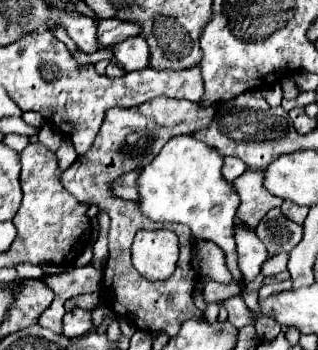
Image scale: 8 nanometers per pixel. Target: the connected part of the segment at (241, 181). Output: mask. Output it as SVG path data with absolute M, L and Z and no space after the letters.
M247 170L243 172L233 186L239 194L239 210L237 210L237 222L249 230L253 230L261 218L271 210L283 204L281 198L269 194L263 188L263 172L261 170Z

